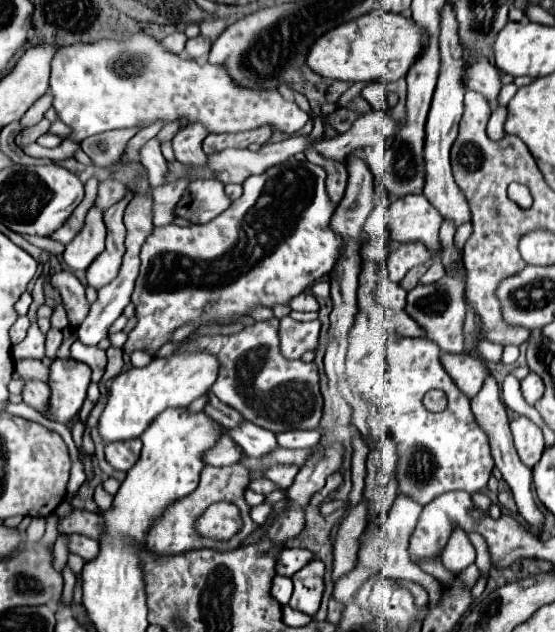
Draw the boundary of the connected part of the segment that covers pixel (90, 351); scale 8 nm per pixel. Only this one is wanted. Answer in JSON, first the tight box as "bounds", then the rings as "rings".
{"bounds":[71,340,107,381],"rings":[[[77,340],[71,345],[71,357],[75,361],[81,361],[81,363],[87,363],[93,371],[93,381],[101,381],[103,373],[105,373],[105,367],[107,367],[107,355],[103,349],[99,347],[89,347],[89,345],[83,345],[81,341]]]}

